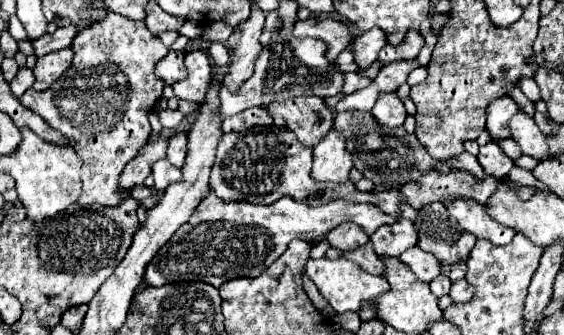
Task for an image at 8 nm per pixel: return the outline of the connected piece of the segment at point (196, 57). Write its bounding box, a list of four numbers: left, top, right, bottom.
[173,51,213,105]

